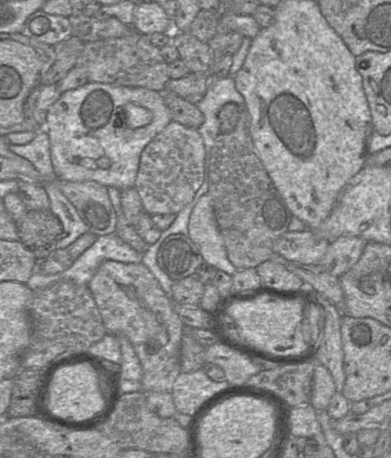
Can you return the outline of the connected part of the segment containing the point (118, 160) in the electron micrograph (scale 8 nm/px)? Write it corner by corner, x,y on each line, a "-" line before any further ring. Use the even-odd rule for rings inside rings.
88,82
76,89
66,91
48,110
45,132
50,140
51,161
55,175
65,181
96,181
108,189
125,190
135,187
140,157
144,148
172,121
164,93
142,87
123,87
111,84
-
135,103
146,108
142,125
137,128
126,126
123,107

